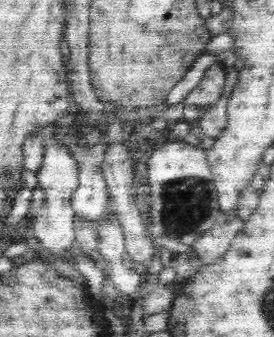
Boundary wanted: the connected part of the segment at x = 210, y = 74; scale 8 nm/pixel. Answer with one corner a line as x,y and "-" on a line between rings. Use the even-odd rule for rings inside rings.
215,62
204,73
199,84
183,99
184,105
196,105
200,109
213,104
224,93
227,69

